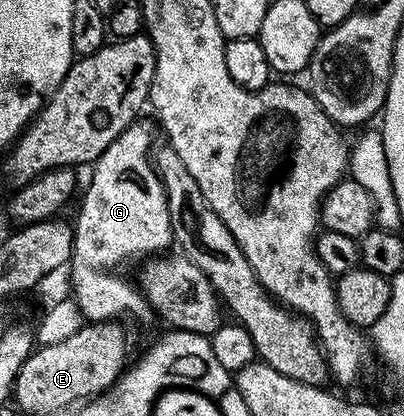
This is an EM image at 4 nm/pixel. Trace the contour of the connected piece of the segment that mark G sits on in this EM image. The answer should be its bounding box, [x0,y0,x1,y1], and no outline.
[72,118,174,322]

